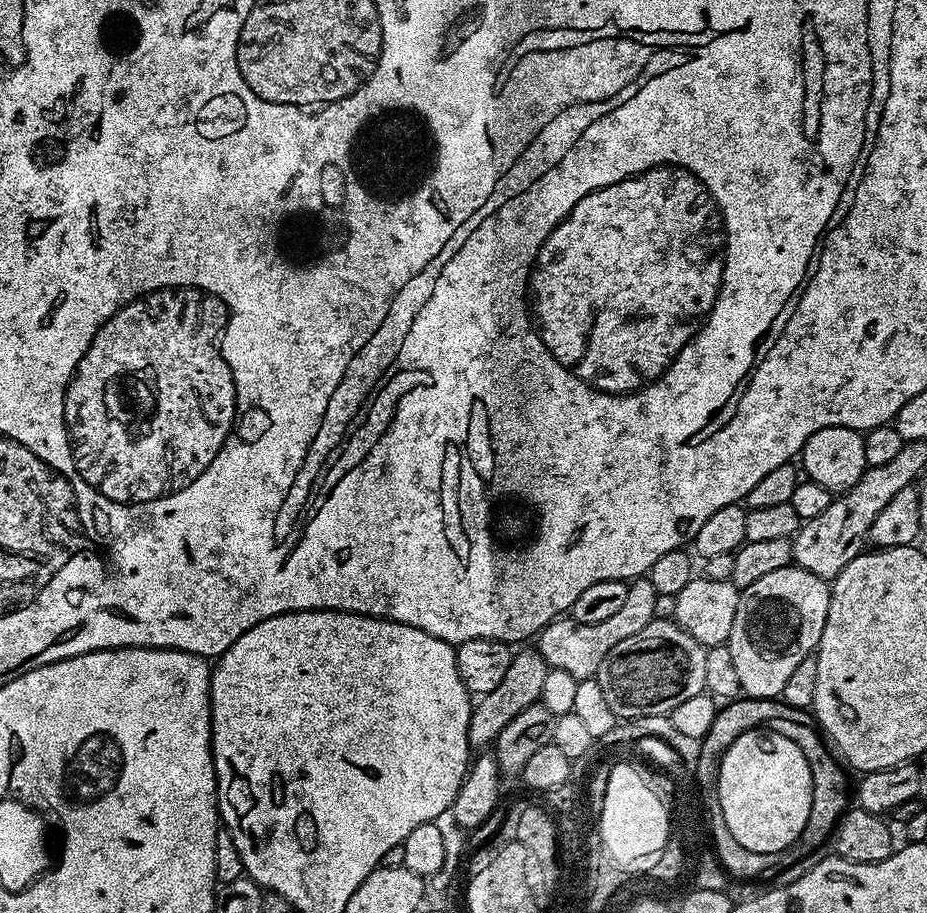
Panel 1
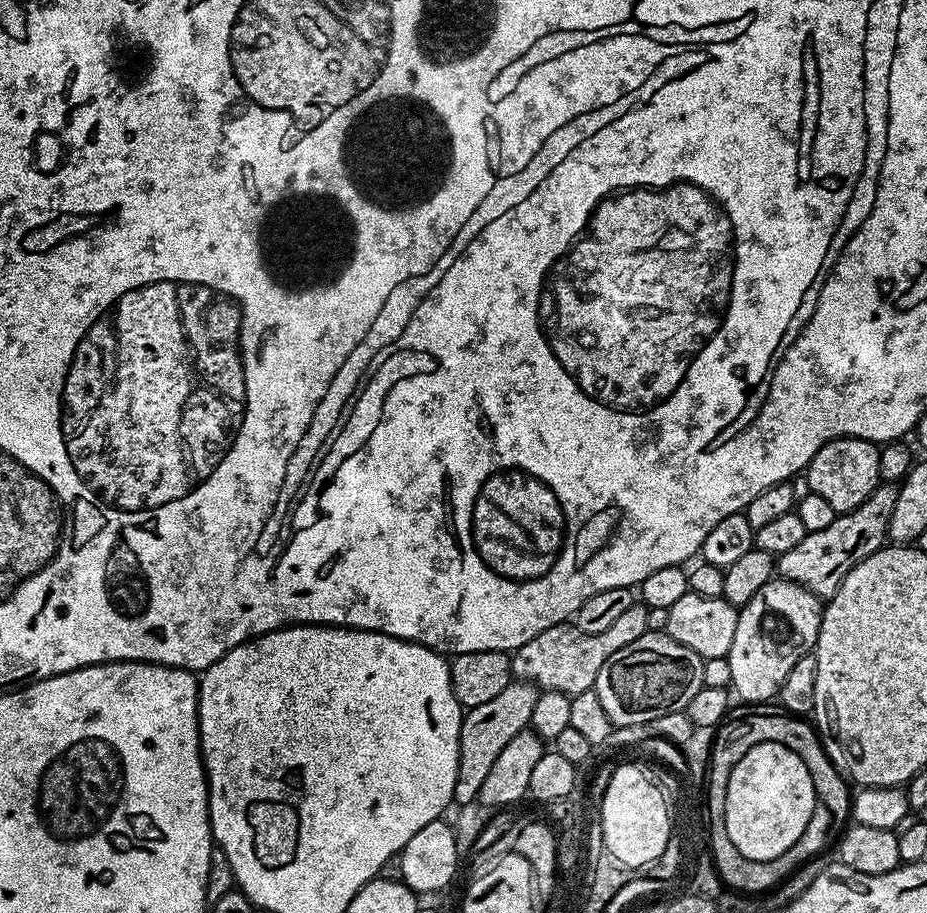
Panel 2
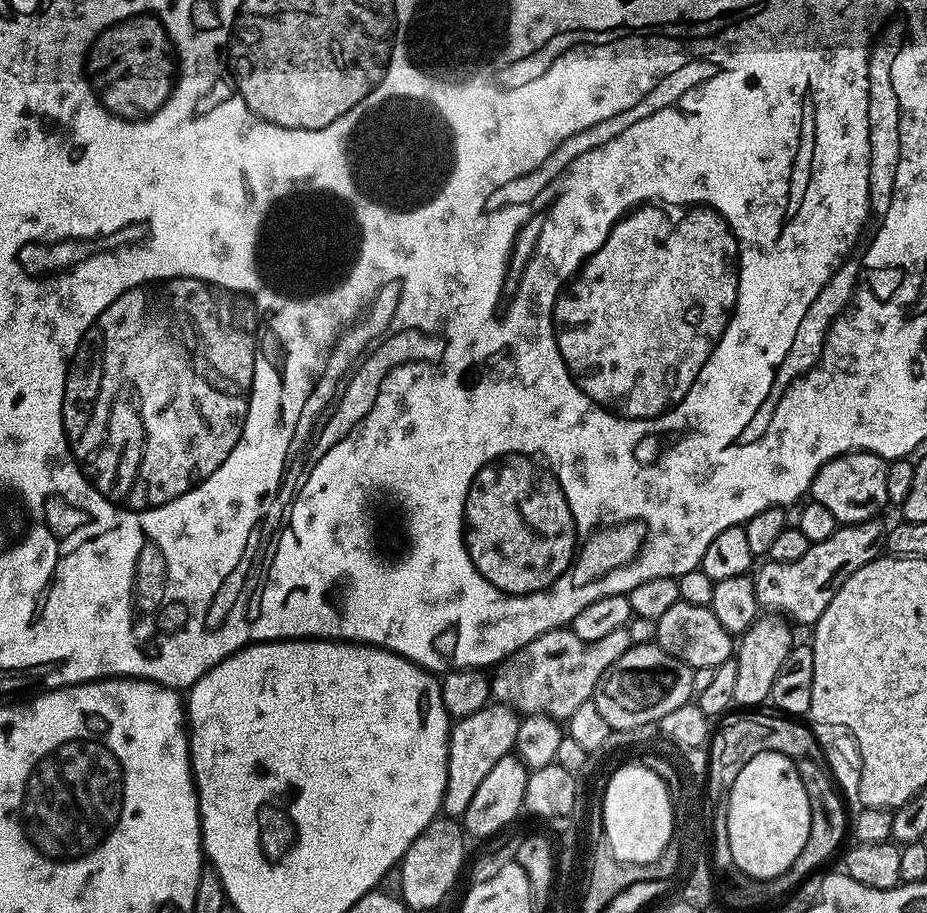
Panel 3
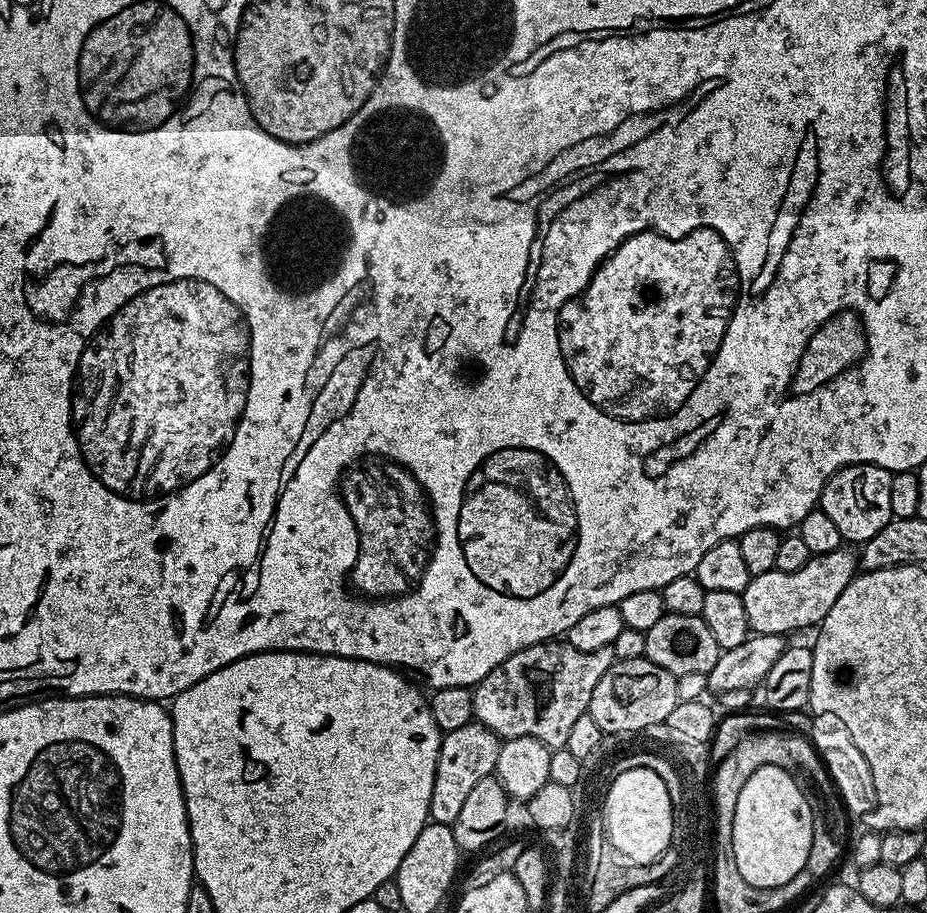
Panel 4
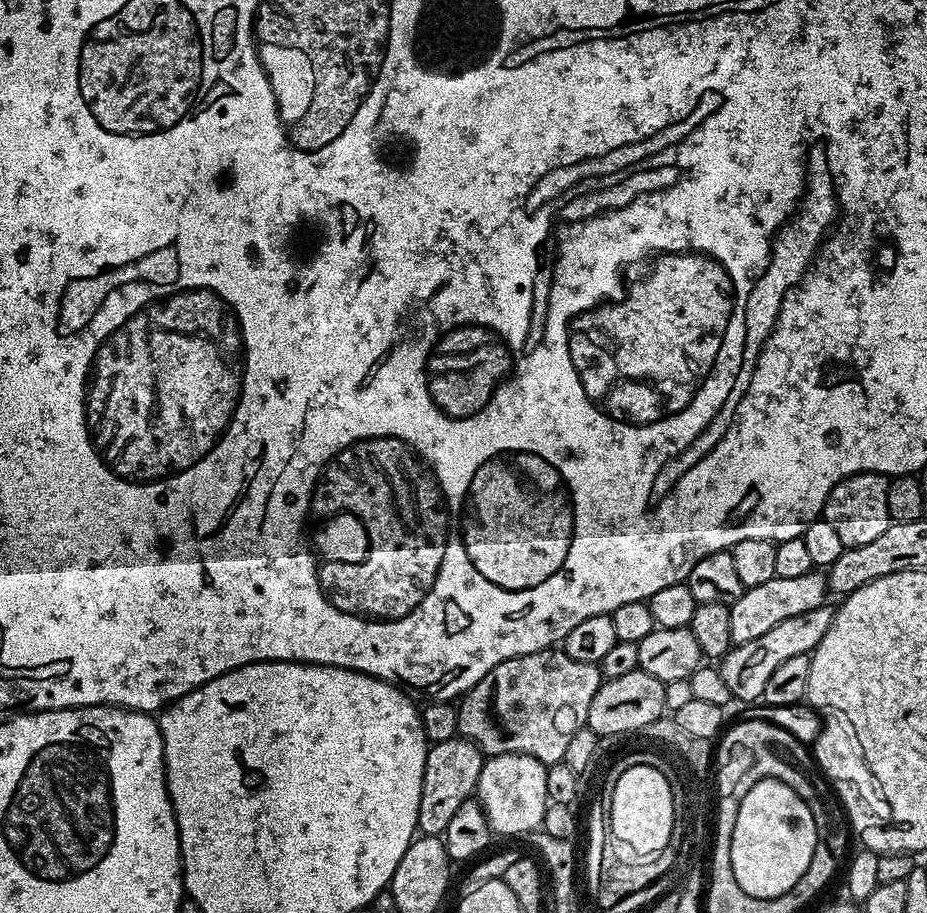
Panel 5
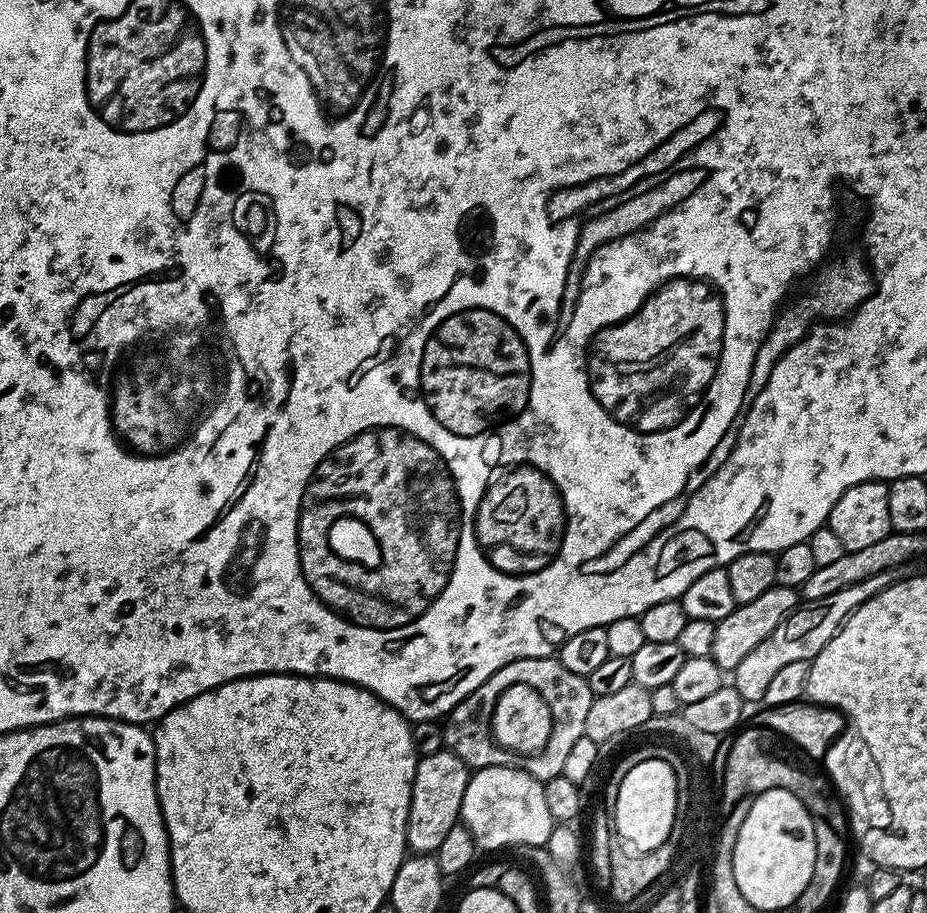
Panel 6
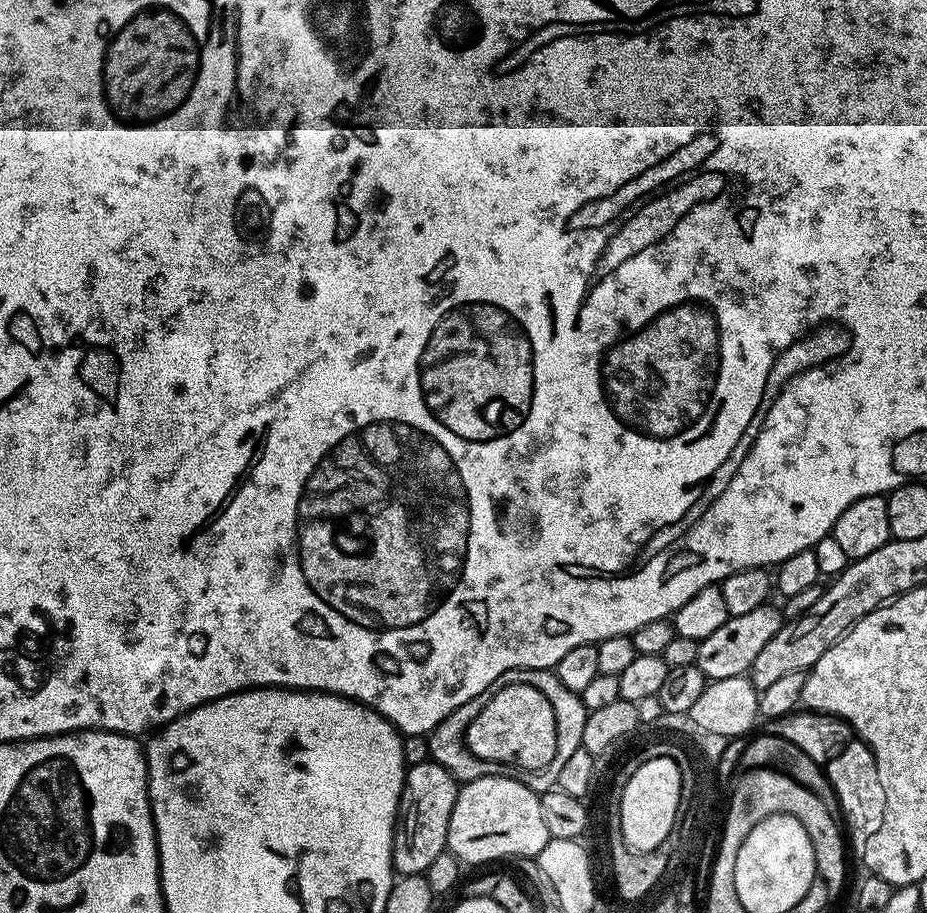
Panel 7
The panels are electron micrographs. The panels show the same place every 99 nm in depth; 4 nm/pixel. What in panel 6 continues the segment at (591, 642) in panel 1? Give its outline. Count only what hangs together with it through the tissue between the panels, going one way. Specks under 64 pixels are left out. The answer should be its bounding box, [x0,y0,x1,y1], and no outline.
[450,655,594,782]

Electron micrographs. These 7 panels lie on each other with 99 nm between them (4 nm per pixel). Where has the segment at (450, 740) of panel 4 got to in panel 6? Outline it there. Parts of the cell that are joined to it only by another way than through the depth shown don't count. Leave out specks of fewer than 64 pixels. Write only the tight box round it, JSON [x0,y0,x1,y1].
[408,751,470,854]

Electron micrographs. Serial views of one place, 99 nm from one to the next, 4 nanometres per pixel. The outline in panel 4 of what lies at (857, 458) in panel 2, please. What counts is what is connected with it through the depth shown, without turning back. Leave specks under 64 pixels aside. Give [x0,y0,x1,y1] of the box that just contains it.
[819,464,894,546]

